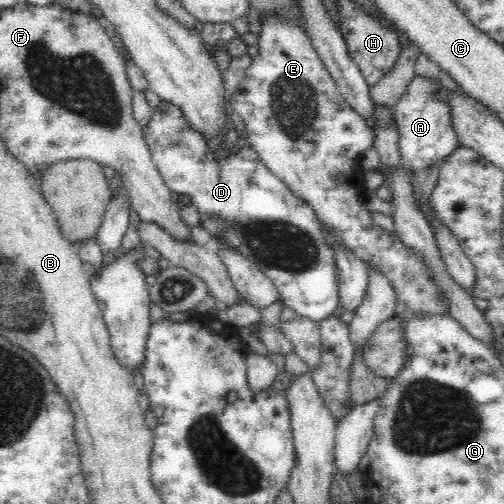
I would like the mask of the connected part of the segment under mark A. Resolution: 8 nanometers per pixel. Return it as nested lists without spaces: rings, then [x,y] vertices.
[[[415,75],[406,86],[406,92],[394,104],[394,123],[400,135],[400,166],[409,168],[411,172],[442,162],[459,144],[443,90],[442,85],[436,84],[434,80]]]

